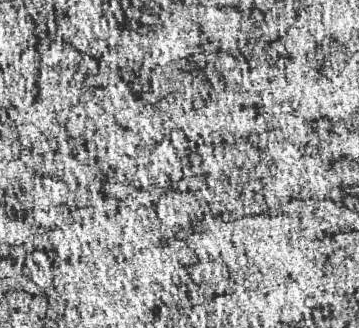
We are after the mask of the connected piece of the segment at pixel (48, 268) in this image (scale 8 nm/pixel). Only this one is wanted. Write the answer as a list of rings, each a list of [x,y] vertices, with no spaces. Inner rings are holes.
[[[34,247],[24,257],[24,275],[26,279],[34,281],[38,287],[50,287],[56,275],[56,269],[52,265],[52,259],[44,249]]]

